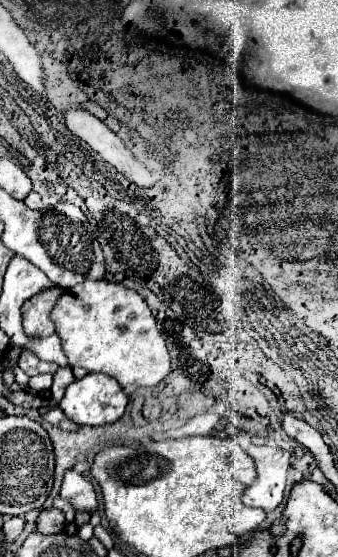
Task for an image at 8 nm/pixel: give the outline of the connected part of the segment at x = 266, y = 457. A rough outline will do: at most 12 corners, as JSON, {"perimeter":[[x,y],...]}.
{"perimeter":[[251,446],[257,478],[245,506],[273,512],[285,498],[289,452]]}

